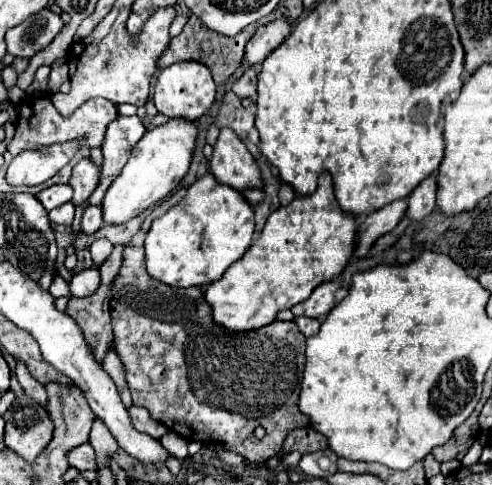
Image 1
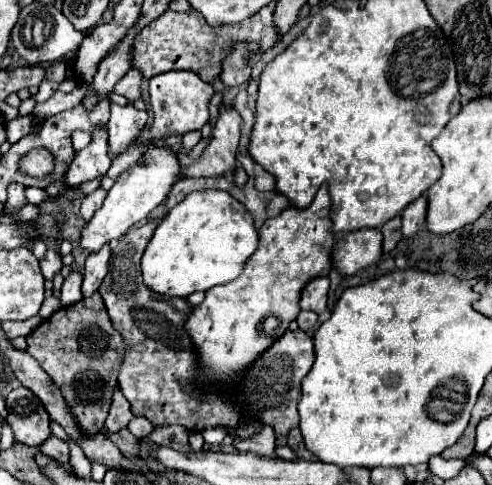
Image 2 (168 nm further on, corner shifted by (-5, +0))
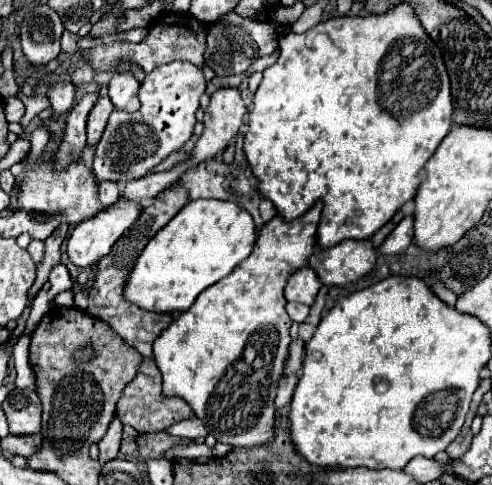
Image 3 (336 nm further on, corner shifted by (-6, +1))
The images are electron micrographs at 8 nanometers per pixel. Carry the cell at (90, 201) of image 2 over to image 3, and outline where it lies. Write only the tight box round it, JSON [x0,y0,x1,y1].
[99,181,121,205]

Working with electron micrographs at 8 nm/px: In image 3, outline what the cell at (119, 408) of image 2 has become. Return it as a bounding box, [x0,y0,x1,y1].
[97,417,123,463]

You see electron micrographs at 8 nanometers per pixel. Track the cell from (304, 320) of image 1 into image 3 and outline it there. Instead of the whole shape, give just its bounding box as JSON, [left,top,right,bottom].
[285,303,309,323]

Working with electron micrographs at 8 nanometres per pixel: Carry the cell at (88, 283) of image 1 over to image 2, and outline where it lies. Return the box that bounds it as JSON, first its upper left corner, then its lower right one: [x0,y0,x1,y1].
[62,272,84,306]

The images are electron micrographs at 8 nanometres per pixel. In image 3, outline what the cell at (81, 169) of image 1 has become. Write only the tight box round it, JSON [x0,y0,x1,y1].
[87,95,115,145]

